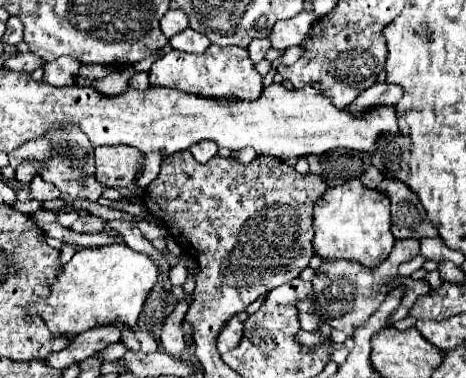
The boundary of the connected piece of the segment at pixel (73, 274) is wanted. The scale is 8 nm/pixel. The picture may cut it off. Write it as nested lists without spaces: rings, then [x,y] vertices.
[[[115,243],[107,247],[79,249],[73,259],[61,267],[49,297],[37,301],[35,311],[31,309],[29,315],[39,315],[51,333],[69,337],[101,325],[123,323],[135,327],[155,281],[157,267],[153,261],[127,245]]]

